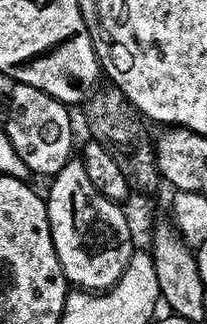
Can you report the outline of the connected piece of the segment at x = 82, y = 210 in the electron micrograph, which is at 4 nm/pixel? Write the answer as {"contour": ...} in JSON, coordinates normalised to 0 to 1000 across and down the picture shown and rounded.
{"contour":[[[348,488],[251,546],[256,571],[227,593],[217,645],[237,664],[237,707],[266,759],[266,784],[285,796],[285,821],[304,833],[319,867],[357,892],[444,904],[502,904],[575,870],[580,852],[614,833],[618,812],[652,775],[633,710],[618,707],[599,639],[560,617],[498,611],[454,568],[420,552],[420,525],[401,525],[386,488]]]}

